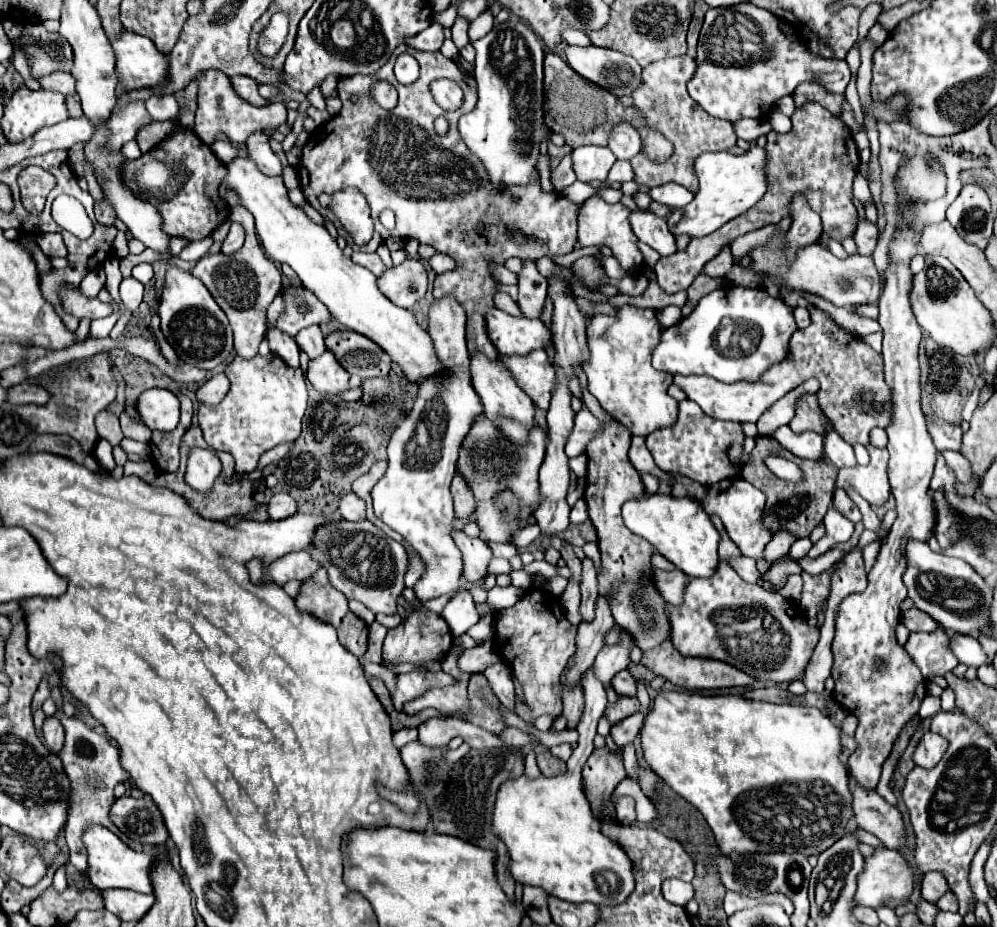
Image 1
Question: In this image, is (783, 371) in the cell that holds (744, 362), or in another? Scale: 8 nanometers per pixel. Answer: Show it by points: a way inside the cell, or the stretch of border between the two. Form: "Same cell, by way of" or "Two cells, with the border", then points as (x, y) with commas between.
Two cells, with the border (707, 376), (726, 383), (738, 381), (756, 382), (765, 373), (765, 370), (768, 370), (773, 364), (787, 359), (790, 351), (790, 339), (794, 333)

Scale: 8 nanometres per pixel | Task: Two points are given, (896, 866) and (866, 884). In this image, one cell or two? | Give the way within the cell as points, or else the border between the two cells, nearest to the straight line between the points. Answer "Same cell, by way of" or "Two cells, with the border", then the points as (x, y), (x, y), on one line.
Same cell, by way of (885, 879)

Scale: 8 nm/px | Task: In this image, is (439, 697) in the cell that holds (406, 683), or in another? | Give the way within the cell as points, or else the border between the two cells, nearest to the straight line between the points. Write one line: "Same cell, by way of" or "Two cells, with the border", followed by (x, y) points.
Two cells, with the border (403, 711), (404, 705), (407, 702), (422, 696), (429, 688), (445, 687), (454, 683), (452, 676), (442, 669)

